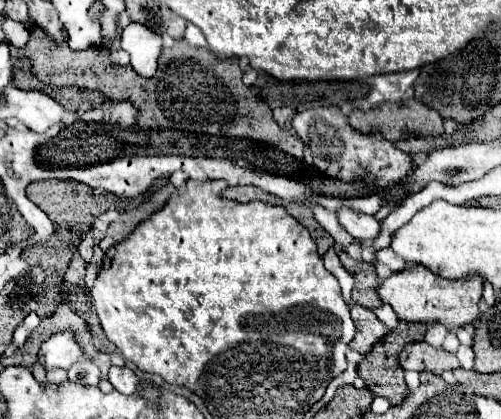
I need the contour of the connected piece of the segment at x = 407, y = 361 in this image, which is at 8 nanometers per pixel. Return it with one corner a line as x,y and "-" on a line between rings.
412,342
400,352
400,366
404,370
428,370
434,374
442,374
446,370
458,368
458,358
444,348
434,348
426,342

